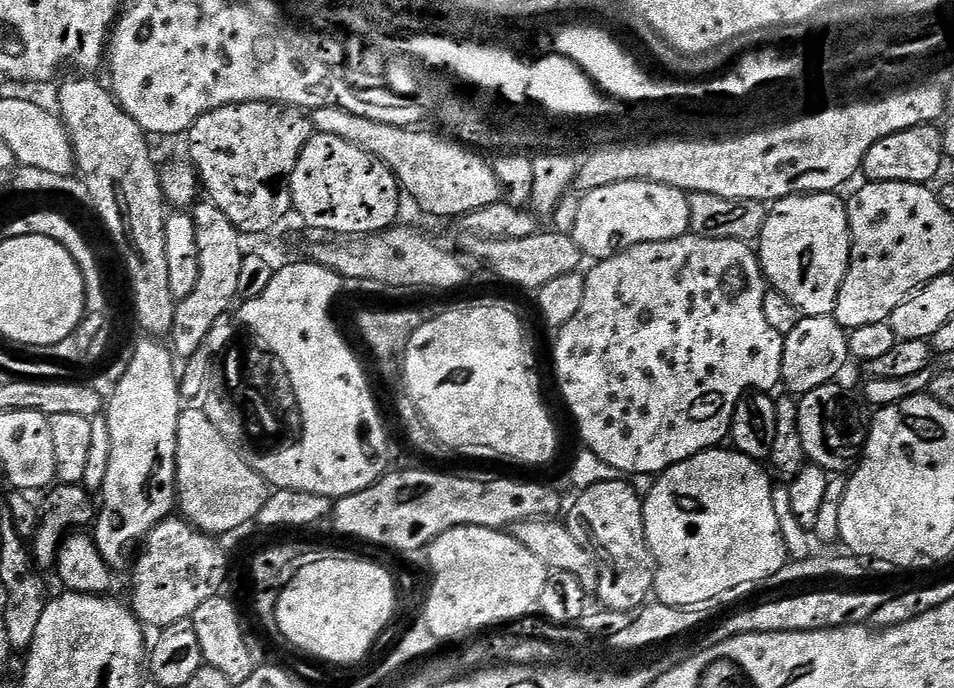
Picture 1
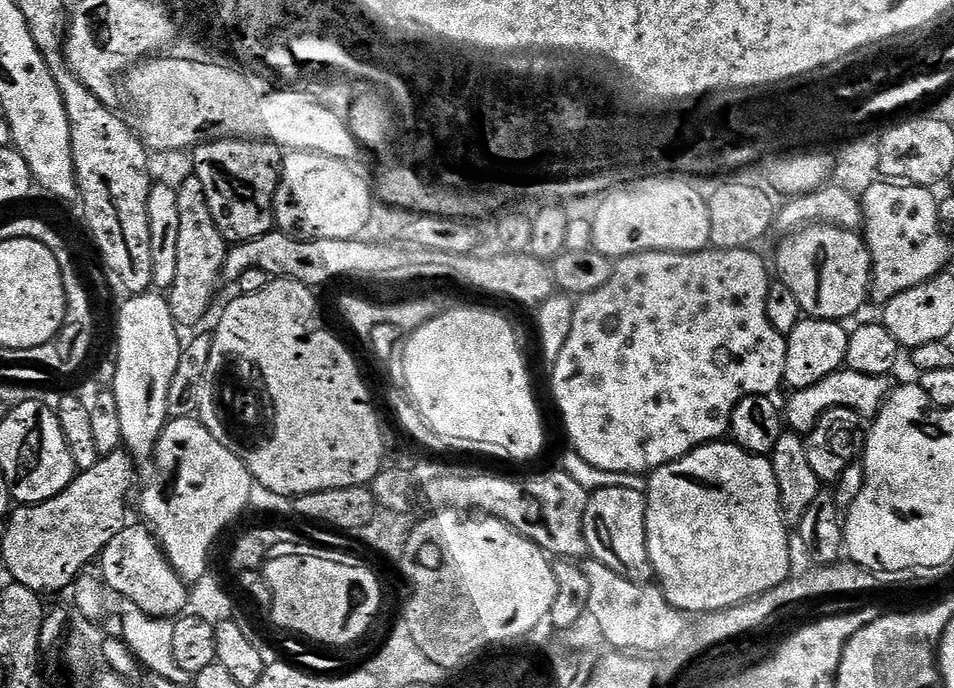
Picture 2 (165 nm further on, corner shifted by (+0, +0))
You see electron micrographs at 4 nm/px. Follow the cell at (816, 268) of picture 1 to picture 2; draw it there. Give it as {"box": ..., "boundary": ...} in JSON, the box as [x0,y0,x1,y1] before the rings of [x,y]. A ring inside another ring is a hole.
{"box":[776,224,872,322],"boundary":[[[814,224],[805,226],[789,235],[776,256],[776,268],[780,271],[779,283],[790,286],[802,306],[804,316],[814,320],[834,320],[848,322],[848,319],[863,306],[869,303],[872,286],[872,259],[868,246],[859,231],[846,228],[835,228],[833,224]]]}

